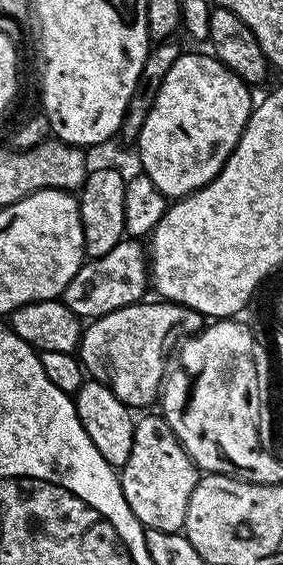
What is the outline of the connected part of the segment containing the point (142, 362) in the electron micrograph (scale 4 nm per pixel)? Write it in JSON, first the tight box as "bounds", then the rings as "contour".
{"bounds":[77,301,205,409],"contour":[[[166,301],[147,302],[130,303],[105,313],[100,319],[90,320],[82,328],[77,348],[84,372],[94,382],[106,383],[128,409],[147,407],[154,399],[156,402],[160,398],[169,371],[167,350],[199,334],[205,326],[204,316],[185,305]]]}

